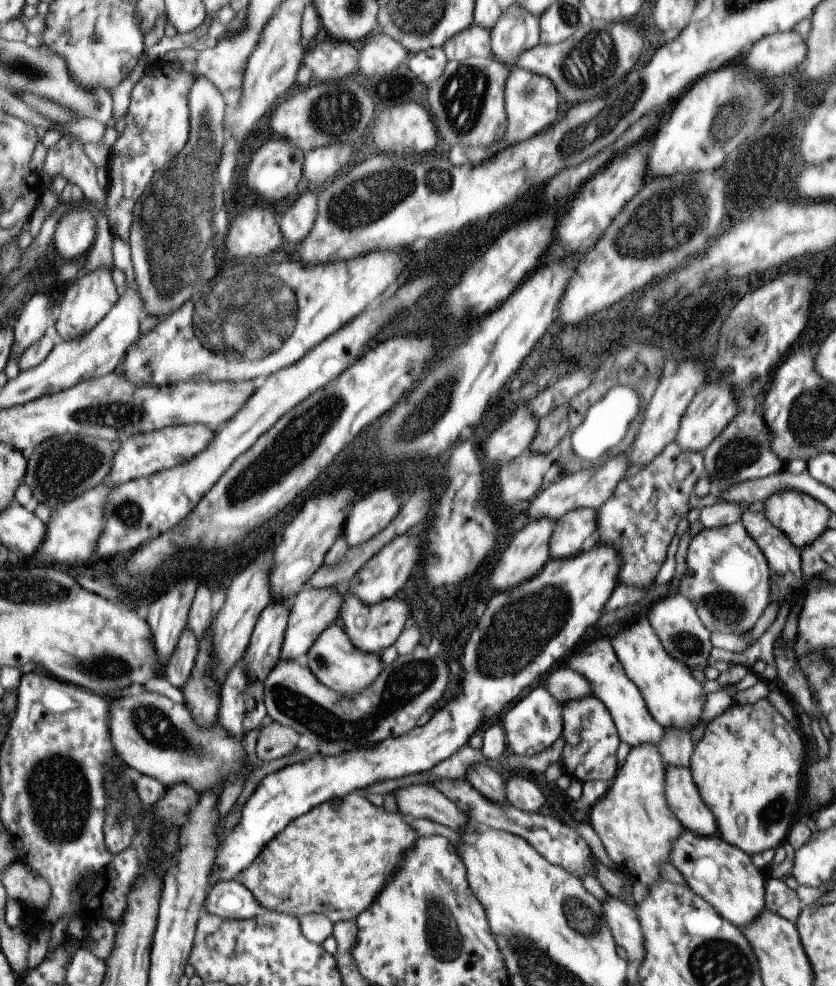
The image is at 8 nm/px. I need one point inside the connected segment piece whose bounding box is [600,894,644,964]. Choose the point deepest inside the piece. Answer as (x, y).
(621, 921)

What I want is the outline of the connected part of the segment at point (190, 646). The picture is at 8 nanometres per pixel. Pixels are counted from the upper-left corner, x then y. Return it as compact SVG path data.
M186 624L181 629L177 644L174 646L163 672L163 678L175 688L180 689L185 682L186 676L190 673L190 668L197 654L197 643L198 640L194 632L191 632L191 629Z

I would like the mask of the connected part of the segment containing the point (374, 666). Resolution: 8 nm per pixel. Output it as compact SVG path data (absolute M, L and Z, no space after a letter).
M335 623L319 633L302 662L322 685L348 697L367 688L377 678L383 666L380 654L368 653L353 646L345 631Z

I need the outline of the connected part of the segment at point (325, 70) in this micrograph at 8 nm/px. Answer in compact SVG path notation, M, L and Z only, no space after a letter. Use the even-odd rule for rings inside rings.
M326 38L313 48L308 48L301 66L309 68L311 76L321 80L321 83L351 77L353 74L356 76L358 51L357 45Z

